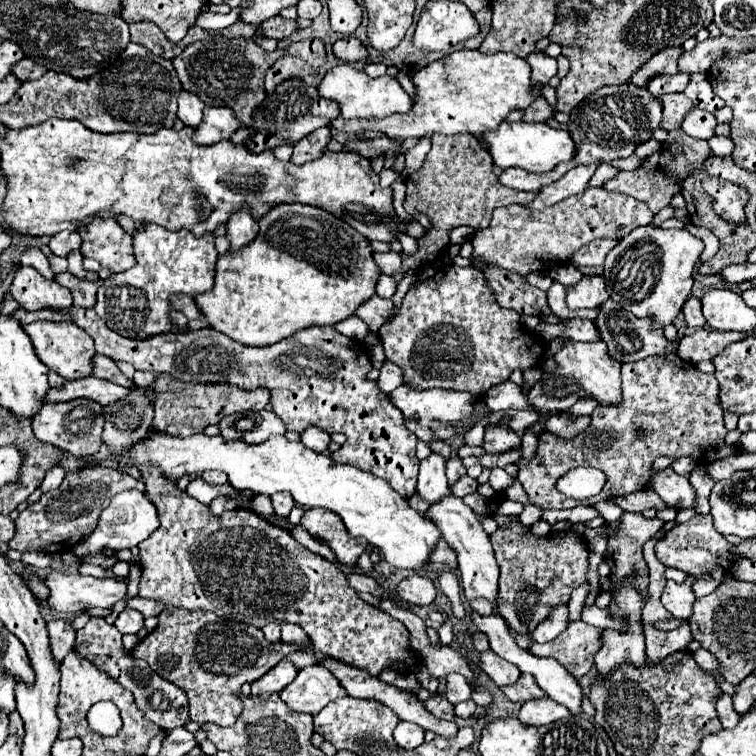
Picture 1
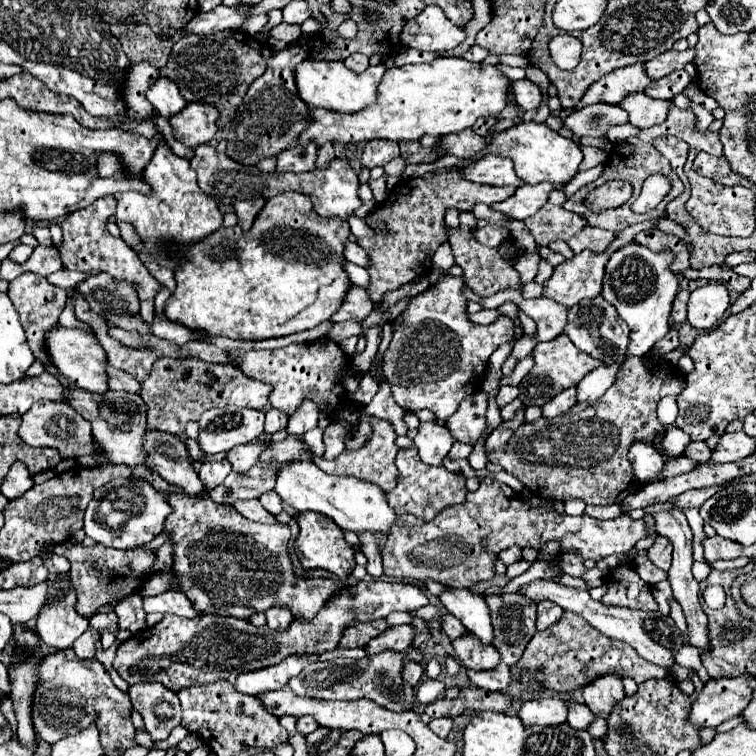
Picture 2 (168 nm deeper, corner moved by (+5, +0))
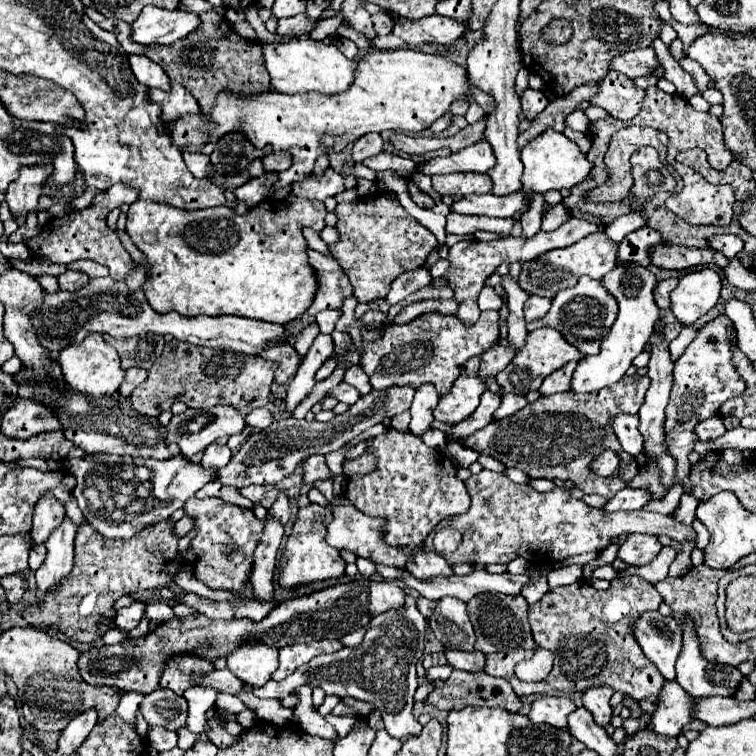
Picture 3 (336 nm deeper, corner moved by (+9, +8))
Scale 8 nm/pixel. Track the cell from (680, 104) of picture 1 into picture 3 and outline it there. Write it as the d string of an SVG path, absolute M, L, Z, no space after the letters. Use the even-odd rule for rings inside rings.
M609 70L609 74L599 82L597 94L589 102L593 106L607 110L609 116L617 120L631 120L639 114L643 96L645 96L645 90L637 88L633 80L629 80L621 72Z

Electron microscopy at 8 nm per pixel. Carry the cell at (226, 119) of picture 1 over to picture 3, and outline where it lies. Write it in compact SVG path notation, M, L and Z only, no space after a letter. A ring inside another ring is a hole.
M171 82L171 90L147 90L147 98L161 106L165 122L173 122L185 114L199 114L199 104L181 84Z

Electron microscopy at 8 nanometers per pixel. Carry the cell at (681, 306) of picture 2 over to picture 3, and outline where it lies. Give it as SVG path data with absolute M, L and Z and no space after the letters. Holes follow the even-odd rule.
M667 278L657 282L655 286L655 304L659 308L669 308L669 294L673 292L673 288L677 286L677 278Z

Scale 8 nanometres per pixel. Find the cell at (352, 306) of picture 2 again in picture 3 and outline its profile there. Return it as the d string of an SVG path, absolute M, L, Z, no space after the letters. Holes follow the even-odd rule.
M307 248L307 258L309 266L313 266L313 272L317 274L317 294L307 314L315 316L323 310L339 310L343 300L353 294L353 288L339 262L311 248Z

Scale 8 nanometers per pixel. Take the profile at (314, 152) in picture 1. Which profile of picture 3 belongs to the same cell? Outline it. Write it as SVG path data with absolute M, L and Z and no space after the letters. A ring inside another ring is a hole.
M287 152L283 154L269 154L263 158L265 172L283 172L291 166L291 156Z

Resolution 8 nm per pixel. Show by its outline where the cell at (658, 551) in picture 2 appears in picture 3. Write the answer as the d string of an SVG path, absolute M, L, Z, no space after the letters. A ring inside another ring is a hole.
M629 534L627 540L619 546L617 558L629 566L637 566L637 564L651 562L659 554L659 550L661 550L661 544L655 536Z

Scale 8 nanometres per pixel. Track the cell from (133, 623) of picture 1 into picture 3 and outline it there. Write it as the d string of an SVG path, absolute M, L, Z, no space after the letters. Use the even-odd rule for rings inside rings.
M133 602L131 606L117 610L115 624L117 624L121 630L131 632L131 630L133 630L133 628L135 628L135 626L141 622L143 610L145 610L145 604L143 604L143 602Z

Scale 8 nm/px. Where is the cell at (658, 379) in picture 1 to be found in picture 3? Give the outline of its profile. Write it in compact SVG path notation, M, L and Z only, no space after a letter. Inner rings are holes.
M623 376L617 384L603 388L599 392L591 392L591 394L573 394L573 392L563 392L563 394L551 394L551 396L541 396L539 400L535 400L533 404L527 404L523 410L515 412L513 416L507 416L503 420L491 422L489 426L477 430L477 434L471 434L469 438L459 438L457 442L461 442L463 446L479 452L479 454L487 454L493 456L495 460L503 462L507 468L519 468L523 470L529 478L549 478L549 480L573 480L577 484L579 490L583 490L583 494L599 494L603 498L613 498L621 488L627 486L627 480L631 480L637 474L637 462L630 454L621 450L617 436L609 424L609 420L613 418L613 414L617 416L619 412L627 412L627 414L637 414L645 392L649 388L649 378L647 376ZM605 448L611 448L613 452L617 452L621 456L621 480L619 478L599 478L597 474L593 474L589 470L589 462L595 458L595 454L601 454Z

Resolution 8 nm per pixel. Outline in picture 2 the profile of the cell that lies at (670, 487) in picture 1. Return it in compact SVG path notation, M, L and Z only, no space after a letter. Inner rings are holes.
M635 442L629 450L629 462L635 470L635 476L641 484L653 484L659 482L661 470L665 466L663 456L651 446L643 442Z

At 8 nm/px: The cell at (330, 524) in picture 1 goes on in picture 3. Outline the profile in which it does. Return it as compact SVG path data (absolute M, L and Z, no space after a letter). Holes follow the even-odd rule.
M309 504L299 510L299 518L293 526L293 532L283 548L281 560L279 560L279 586L285 590L293 590L303 584L327 580L327 578L339 578L345 574L345 562L339 556L337 550L333 550L325 542L327 534L327 522L331 520L331 512L325 506Z

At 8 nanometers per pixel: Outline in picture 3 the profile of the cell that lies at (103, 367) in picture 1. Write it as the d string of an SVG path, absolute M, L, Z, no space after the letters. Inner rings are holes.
M129 368L127 374L125 374L125 380L119 388L119 394L123 398L129 398L133 394L133 390L147 378L147 370L141 370L141 368Z

